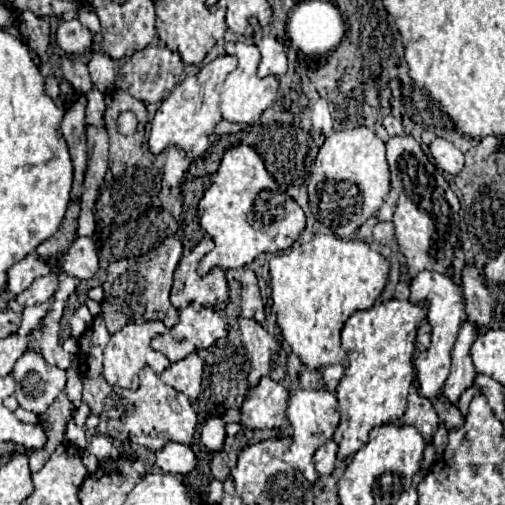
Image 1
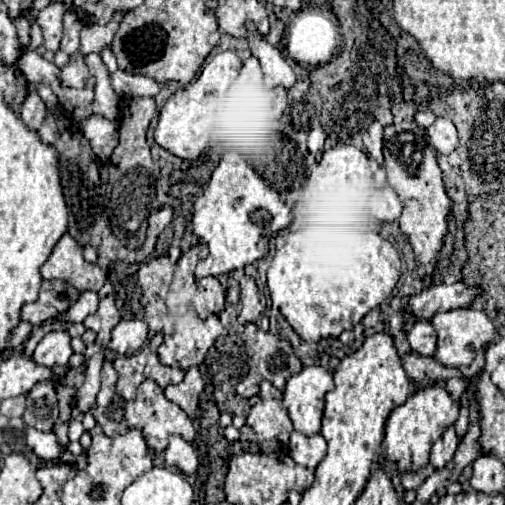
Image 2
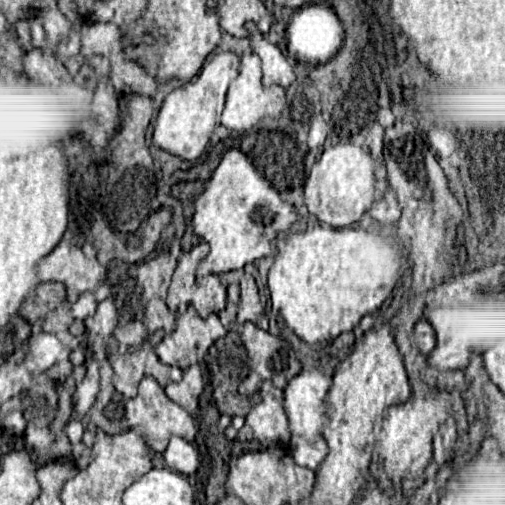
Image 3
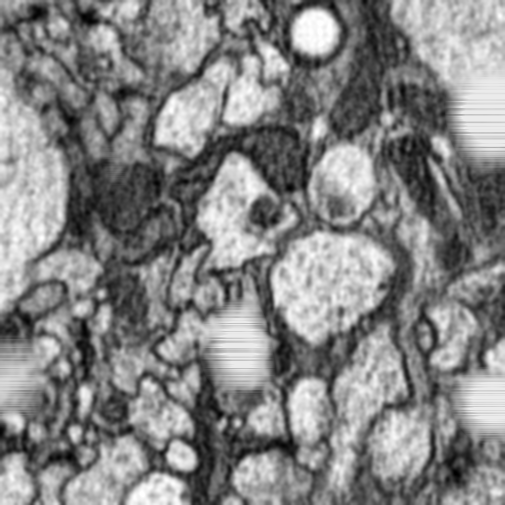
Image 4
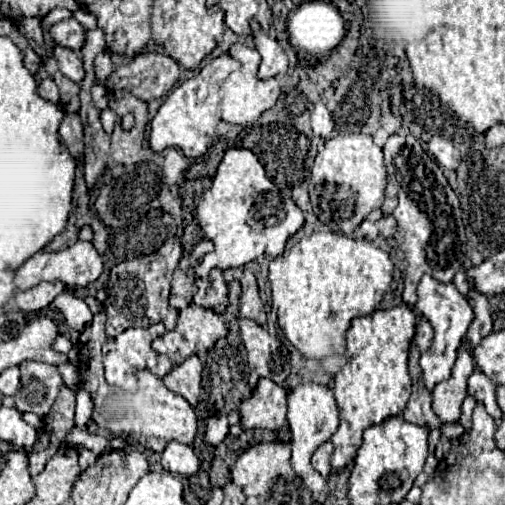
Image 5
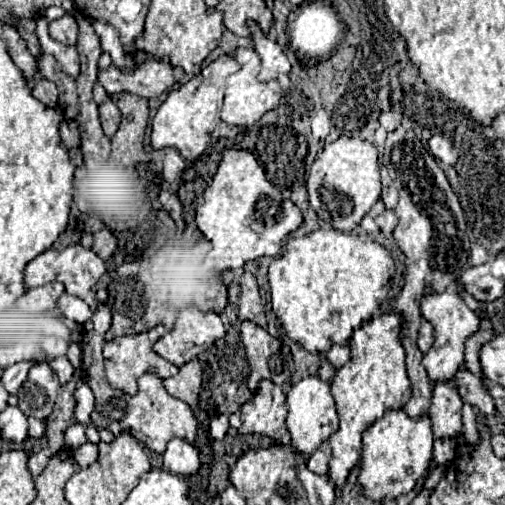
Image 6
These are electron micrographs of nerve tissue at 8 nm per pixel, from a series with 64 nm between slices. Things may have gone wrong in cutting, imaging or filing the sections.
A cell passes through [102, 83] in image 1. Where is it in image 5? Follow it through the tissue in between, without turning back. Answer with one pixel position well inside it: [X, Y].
[103, 64]

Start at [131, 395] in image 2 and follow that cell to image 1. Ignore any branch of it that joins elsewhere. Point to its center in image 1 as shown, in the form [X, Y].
[125, 357]

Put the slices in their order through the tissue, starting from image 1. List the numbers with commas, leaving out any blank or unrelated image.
1, 5, 6, 4, 3, 2

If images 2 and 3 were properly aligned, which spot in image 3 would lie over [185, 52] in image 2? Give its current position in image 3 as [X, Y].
[185, 52]

